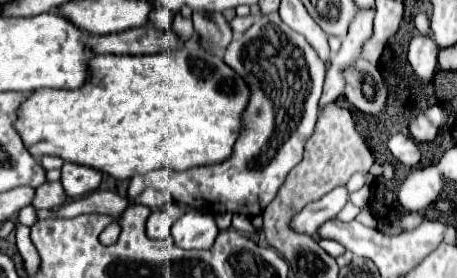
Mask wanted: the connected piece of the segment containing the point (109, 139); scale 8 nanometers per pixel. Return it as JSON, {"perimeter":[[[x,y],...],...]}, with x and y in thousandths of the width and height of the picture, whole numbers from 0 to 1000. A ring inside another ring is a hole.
{"perimeter":[[[403,162],[394,176],[381,176],[372,191],[341,191],[341,198],[201,198],[193,212],[193,291],[188,306],[179,306],[175,320],[149,320],[149,327],[123,327],[123,320],[83,320],[74,335],[66,335],[53,356],[53,378],[44,378],[44,406],[35,414],[35,471],[44,478],[44,500],[53,500],[53,529],[74,550],[79,572],[96,565],[96,558],[118,558],[131,565],[140,579],[153,586],[171,586],[171,594],[188,594],[214,615],[228,615],[254,644],[284,644],[298,622],[302,629],[319,629],[333,608],[416,608],[416,601],[433,601],[446,586],[481,586],[495,579],[508,550],[512,507],[521,500],[521,478],[530,464],[530,399],[538,392],[538,371],[547,356],[547,327],[538,313],[538,299],[530,291],[530,277],[521,277],[516,263],[508,263],[508,248],[468,191],[446,183],[433,162]]]}

